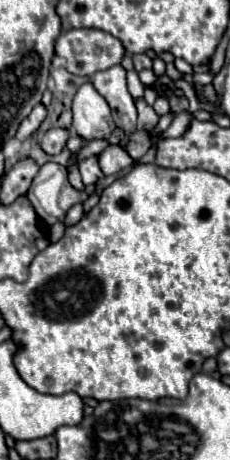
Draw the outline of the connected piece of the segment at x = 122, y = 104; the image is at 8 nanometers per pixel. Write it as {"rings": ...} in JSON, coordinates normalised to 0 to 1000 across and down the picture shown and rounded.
{"rings":[[[526,141],[474,146],[465,154],[430,154],[396,167],[396,180],[413,185],[422,202],[457,211],[491,241],[491,263],[509,276],[526,276],[548,293],[596,285],[596,237],[587,220],[552,193],[543,176],[543,150]]]}

